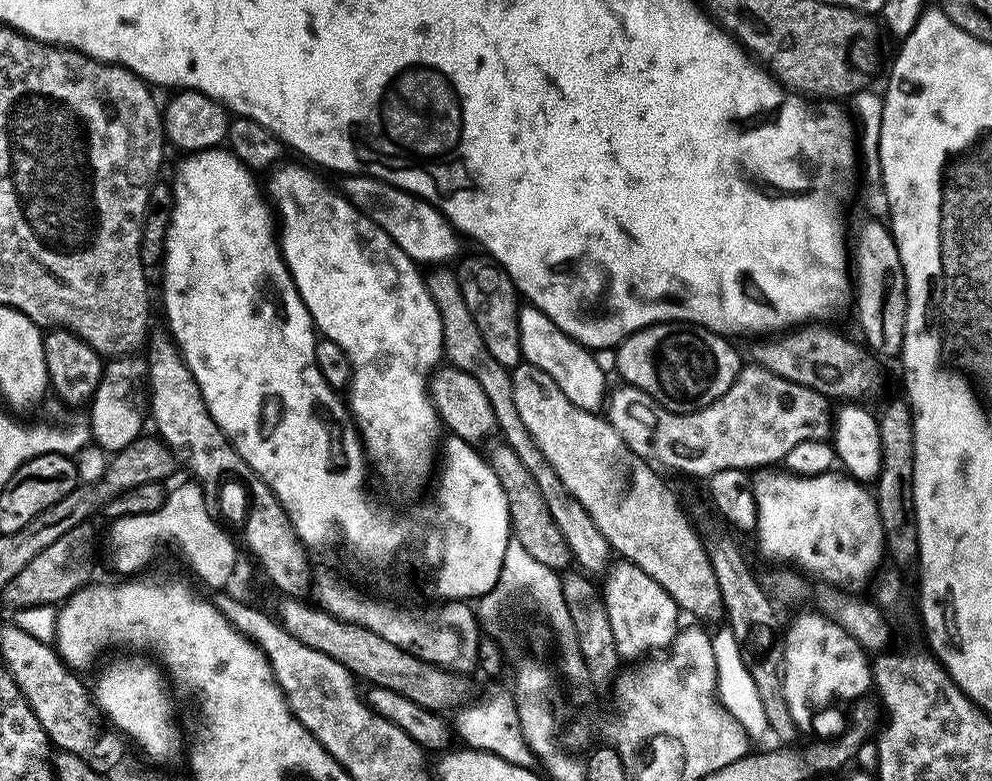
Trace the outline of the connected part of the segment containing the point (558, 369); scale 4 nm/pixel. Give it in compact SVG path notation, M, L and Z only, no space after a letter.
M531 306L525 307L520 314L520 354L527 363L546 370L546 374L550 374L550 378L554 378L554 382L558 382L562 394L566 394L566 398L570 398L570 402L574 402L574 406L595 413L599 413L605 407L604 372L600 369L599 362L592 357L595 355L571 336L567 336L558 326L554 326L554 322L550 322L550 318L545 312L539 312L537 308Z

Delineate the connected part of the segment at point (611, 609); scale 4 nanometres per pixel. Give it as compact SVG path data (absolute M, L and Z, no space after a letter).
M625 560L617 561L611 561L603 573L600 597L605 604L619 657L626 660L650 648L669 647L680 629L677 603L639 567Z

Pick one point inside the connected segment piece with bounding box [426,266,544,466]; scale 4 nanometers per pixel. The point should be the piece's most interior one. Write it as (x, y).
(464, 348)

